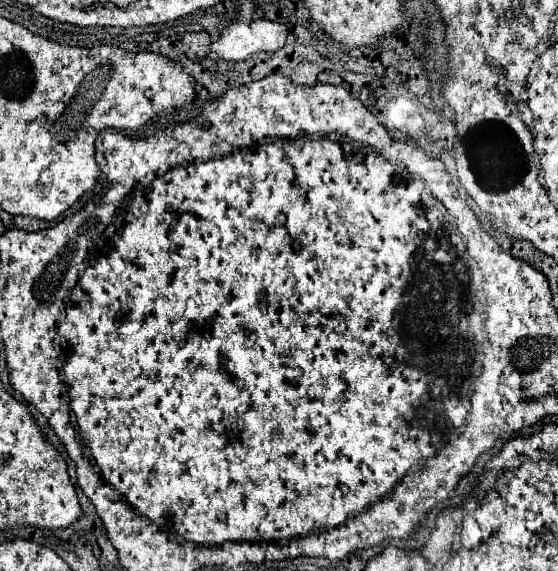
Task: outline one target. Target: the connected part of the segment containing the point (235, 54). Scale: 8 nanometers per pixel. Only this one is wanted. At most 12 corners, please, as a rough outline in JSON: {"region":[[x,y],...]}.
{"region":[[270,20],[226,26],[210,50],[226,62],[276,52],[288,28]]}

